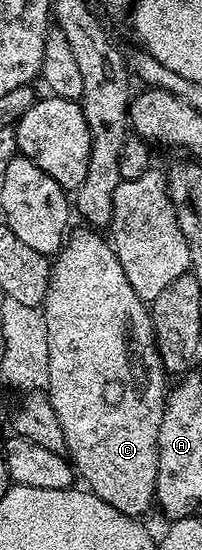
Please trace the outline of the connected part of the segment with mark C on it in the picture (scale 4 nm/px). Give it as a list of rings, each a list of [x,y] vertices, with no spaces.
[[[73,229],[67,235],[64,245],[60,247],[60,253],[55,255],[54,261],[51,263],[52,275],[48,281],[48,291],[42,307],[46,340],[49,344],[49,382],[46,393],[54,412],[58,412],[58,424],[62,424],[62,436],[67,457],[70,459],[75,473],[79,477],[80,474],[84,477],[83,485],[102,500],[106,500],[106,504],[110,504],[110,508],[118,508],[118,512],[139,519],[144,516],[140,514],[146,513],[151,506],[154,506],[156,477],[158,476],[158,428],[162,428],[166,387],[169,385],[170,378],[162,364],[162,356],[156,347],[149,307],[144,299],[138,296],[138,292],[134,292],[134,288],[130,288],[130,280],[126,280],[126,272],[122,272],[122,264],[118,260],[111,241],[105,235],[103,238],[100,235],[103,233],[97,232],[95,229],[83,229]]]

